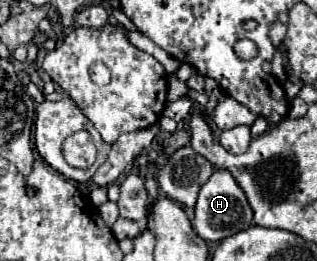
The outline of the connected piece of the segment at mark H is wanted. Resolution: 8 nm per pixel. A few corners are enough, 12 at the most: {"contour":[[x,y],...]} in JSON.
{"contour":[[228,170],[200,188],[194,230],[218,242],[252,226]]}

